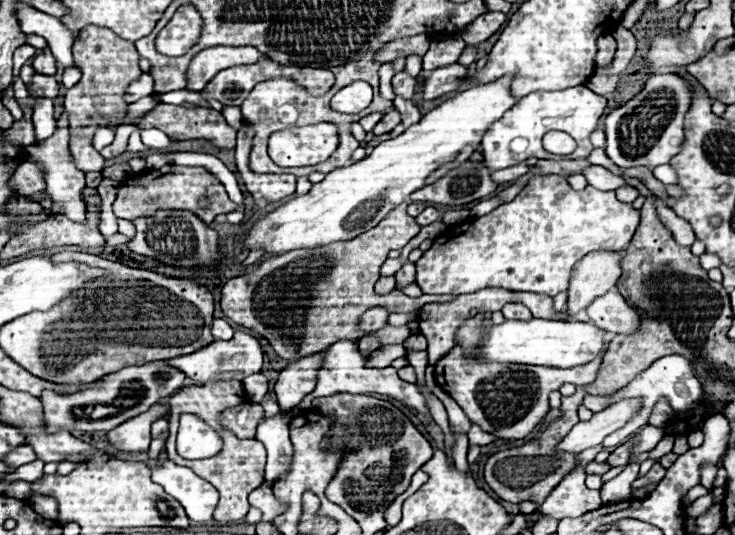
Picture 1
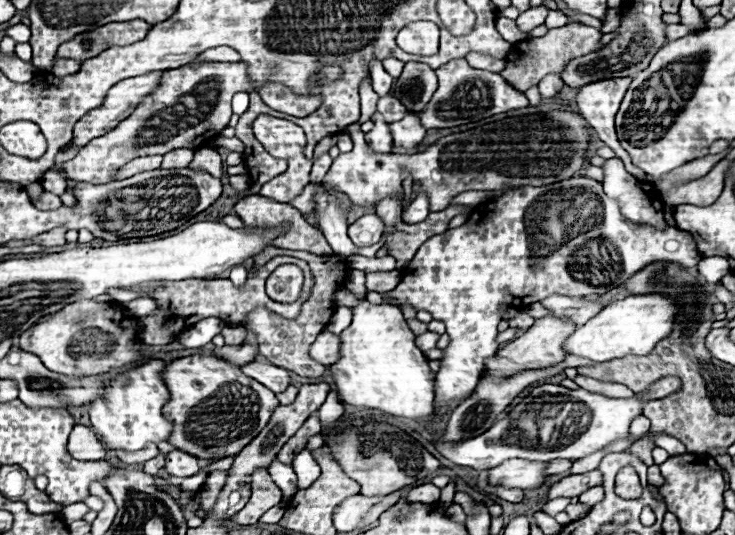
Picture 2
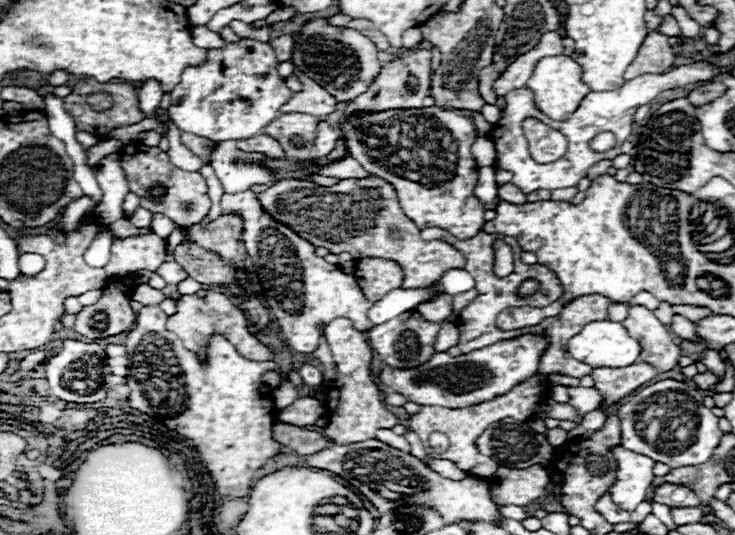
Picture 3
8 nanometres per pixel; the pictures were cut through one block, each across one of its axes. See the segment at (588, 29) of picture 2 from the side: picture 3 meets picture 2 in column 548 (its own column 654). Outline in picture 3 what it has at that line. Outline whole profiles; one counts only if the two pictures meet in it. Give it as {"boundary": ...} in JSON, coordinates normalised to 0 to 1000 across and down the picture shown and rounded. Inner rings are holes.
{"boundary":[[[884,60],[882,71],[876,71],[868,105],[854,123],[849,146],[860,150],[871,138],[903,138],[917,123],[917,93],[909,82],[909,67],[898,60]]]}

